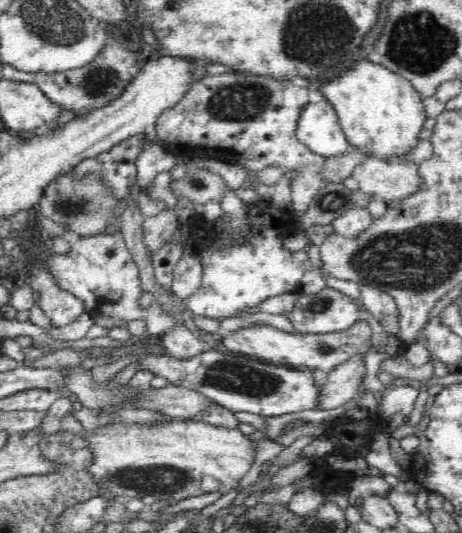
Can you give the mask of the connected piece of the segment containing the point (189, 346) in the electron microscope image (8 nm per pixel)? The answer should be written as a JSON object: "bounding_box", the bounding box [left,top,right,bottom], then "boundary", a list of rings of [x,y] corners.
{"bounding_box":[162,324,202,359],"boundary":[[[179,324],[174,329],[162,335],[165,353],[176,359],[188,359],[202,353],[202,342],[198,335],[191,332],[186,326]]]}

